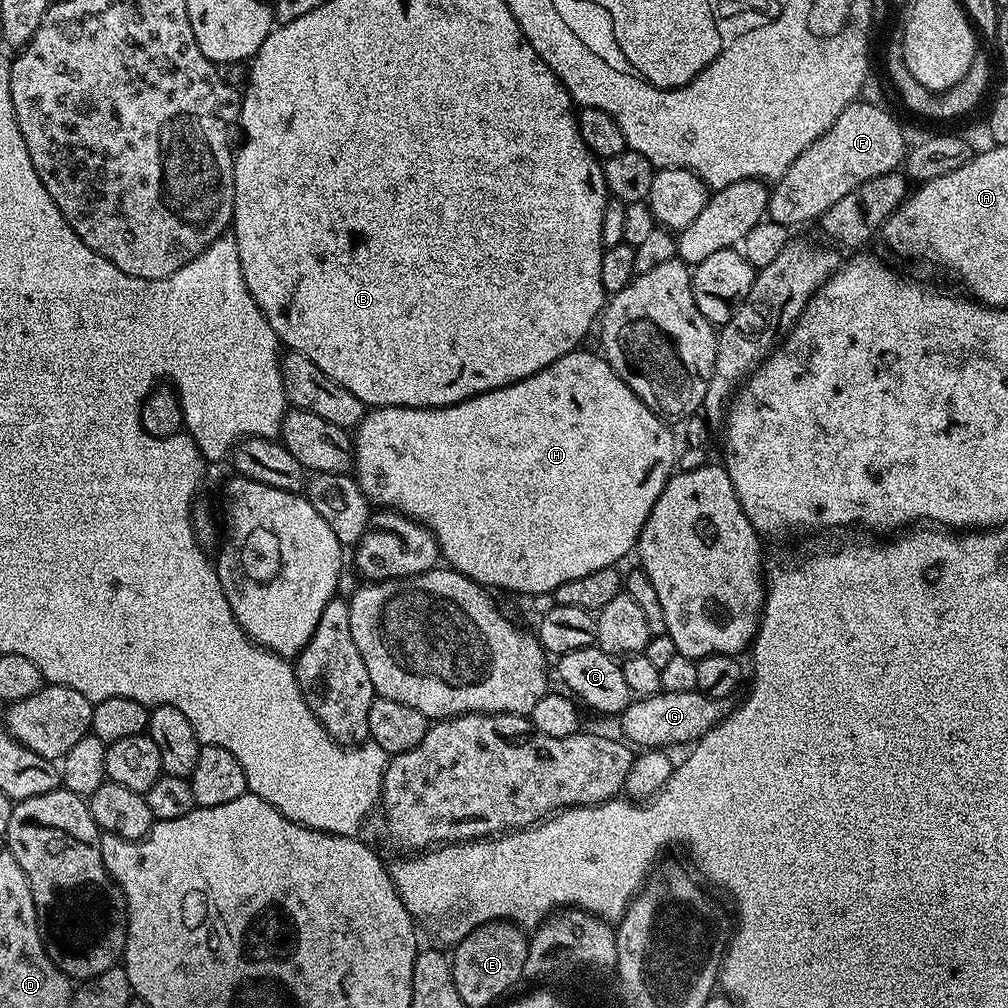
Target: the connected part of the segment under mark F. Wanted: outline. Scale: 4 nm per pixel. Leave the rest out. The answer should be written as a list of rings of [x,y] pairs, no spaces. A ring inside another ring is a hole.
[[[857,98],[850,106],[846,106],[846,110],[842,110],[842,114],[834,118],[830,130],[826,130],[817,140],[810,142],[810,146],[806,146],[806,150],[802,150],[802,154],[798,154],[798,158],[790,162],[786,174],[782,174],[782,178],[771,185],[767,219],[785,226],[808,224],[811,220],[812,223],[819,221],[821,214],[830,210],[830,206],[834,206],[838,198],[846,198],[846,194],[850,194],[870,178],[885,176],[903,165],[906,143],[904,144],[904,132],[900,129],[899,122],[886,109],[864,99]]]

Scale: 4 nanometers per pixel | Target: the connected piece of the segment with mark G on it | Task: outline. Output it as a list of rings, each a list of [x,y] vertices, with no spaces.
[[[665,692],[655,696],[633,699],[625,712],[620,713],[618,723],[624,733],[623,739],[640,750],[668,750],[671,744],[691,745],[703,740],[711,728],[715,728],[730,711],[722,700],[703,696],[700,692]]]

